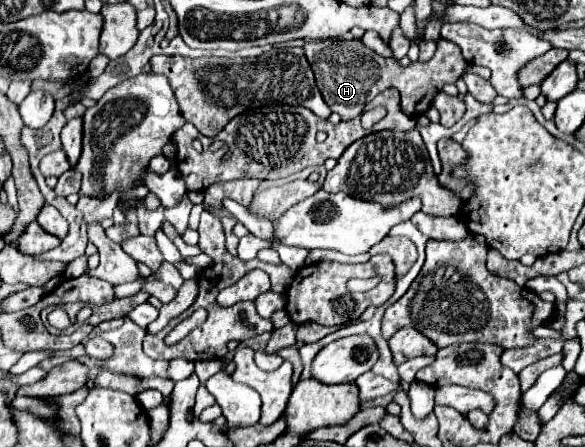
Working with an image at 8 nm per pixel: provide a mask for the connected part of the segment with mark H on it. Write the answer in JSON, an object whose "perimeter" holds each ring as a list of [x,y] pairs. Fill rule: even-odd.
{"perimeter":[[[321,40],[307,42],[305,56],[315,72],[317,86],[327,102],[327,106],[341,116],[341,120],[357,118],[363,108],[383,90],[397,88],[401,92],[401,110],[407,116],[425,114],[435,98],[435,94],[451,82],[457,82],[461,74],[467,70],[467,62],[463,62],[463,54],[459,46],[447,40],[437,40],[437,50],[427,62],[411,62],[403,68],[395,58],[383,58],[371,48],[363,46],[359,40]],[[347,66],[347,68],[341,68]]]}

